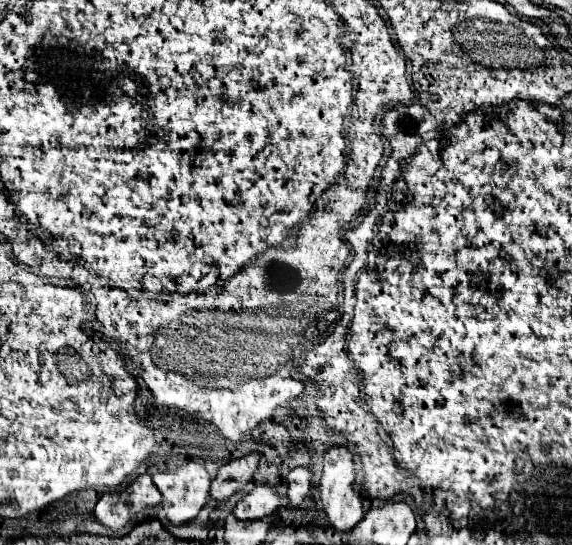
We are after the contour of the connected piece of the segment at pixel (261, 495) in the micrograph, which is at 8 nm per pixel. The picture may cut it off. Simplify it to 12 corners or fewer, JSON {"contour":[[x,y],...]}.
{"contour":[[255,486],[233,510],[237,520],[261,520],[279,508],[281,498]]}

